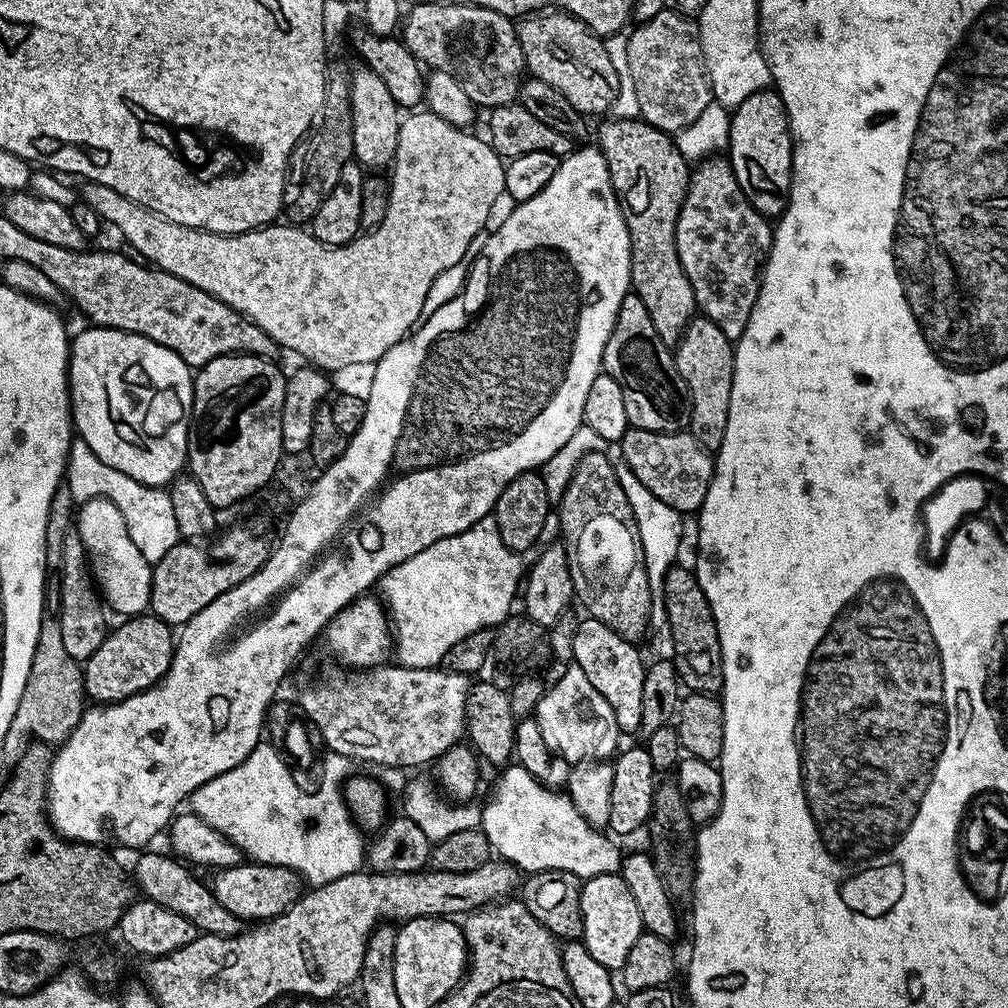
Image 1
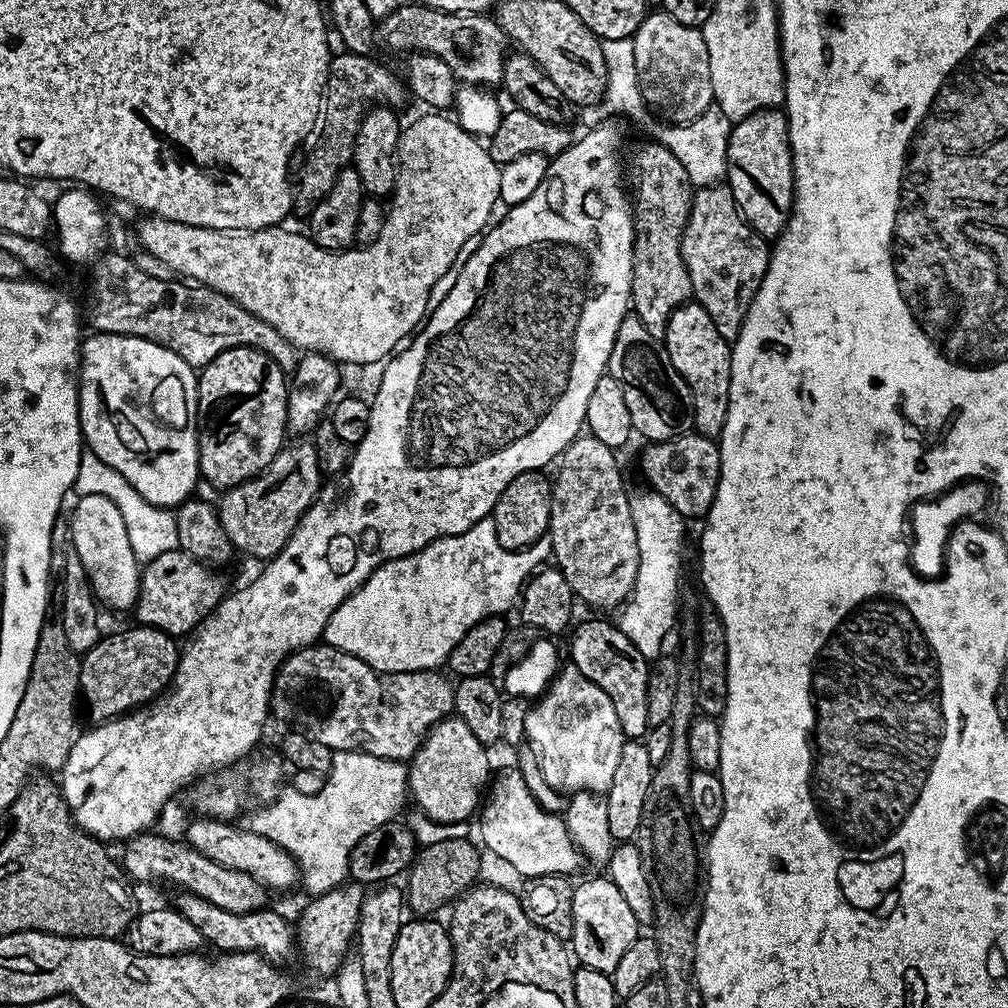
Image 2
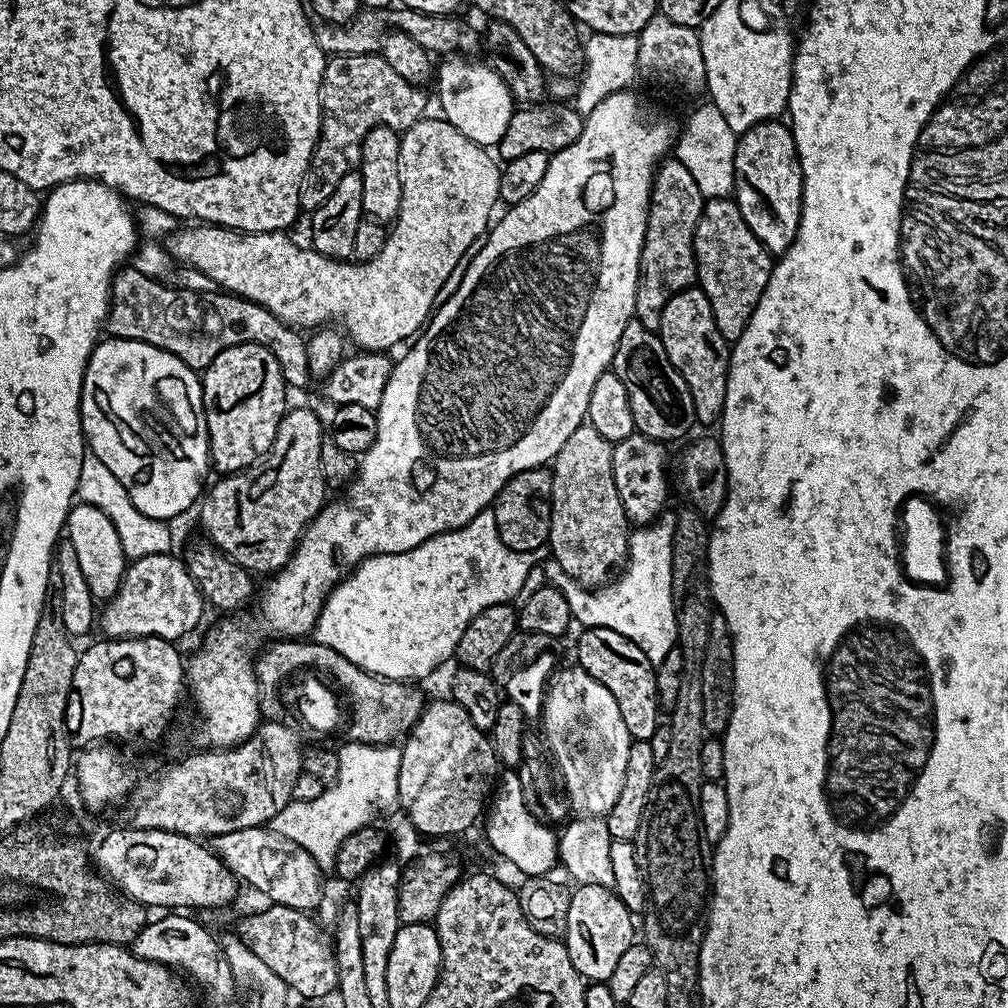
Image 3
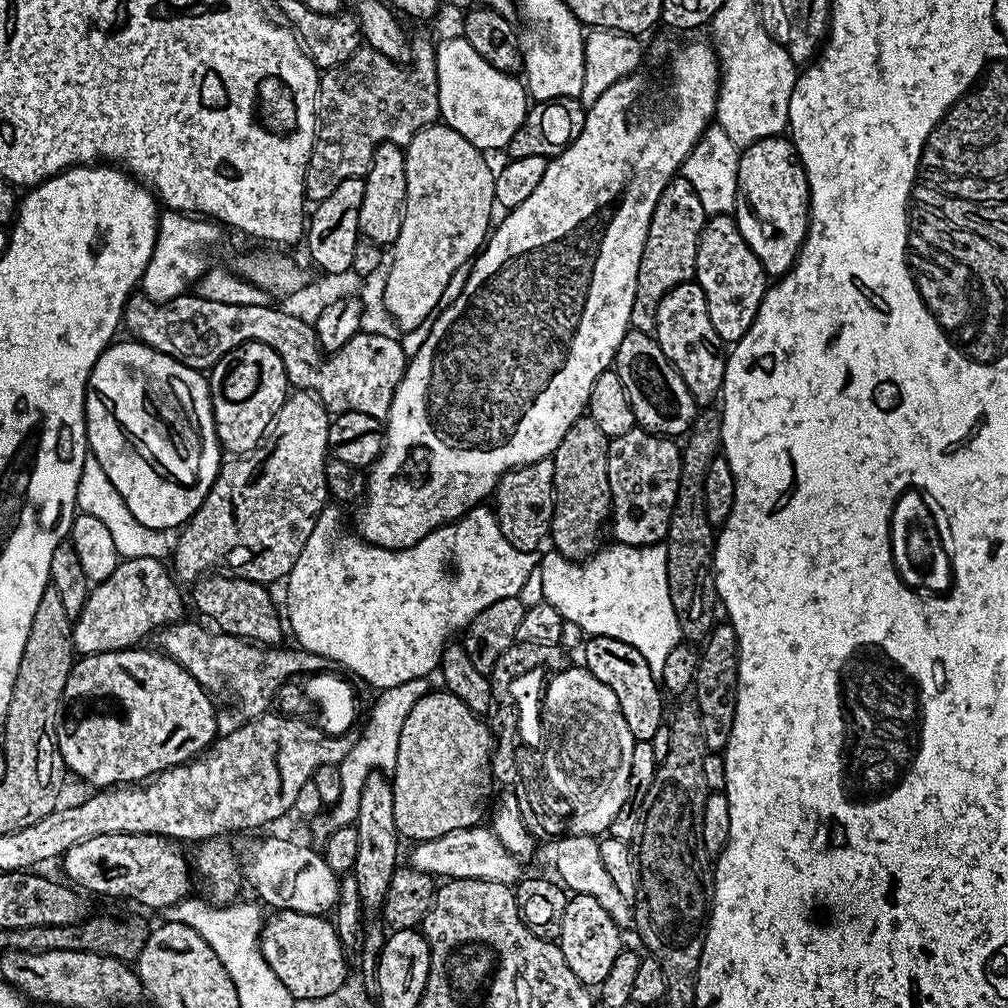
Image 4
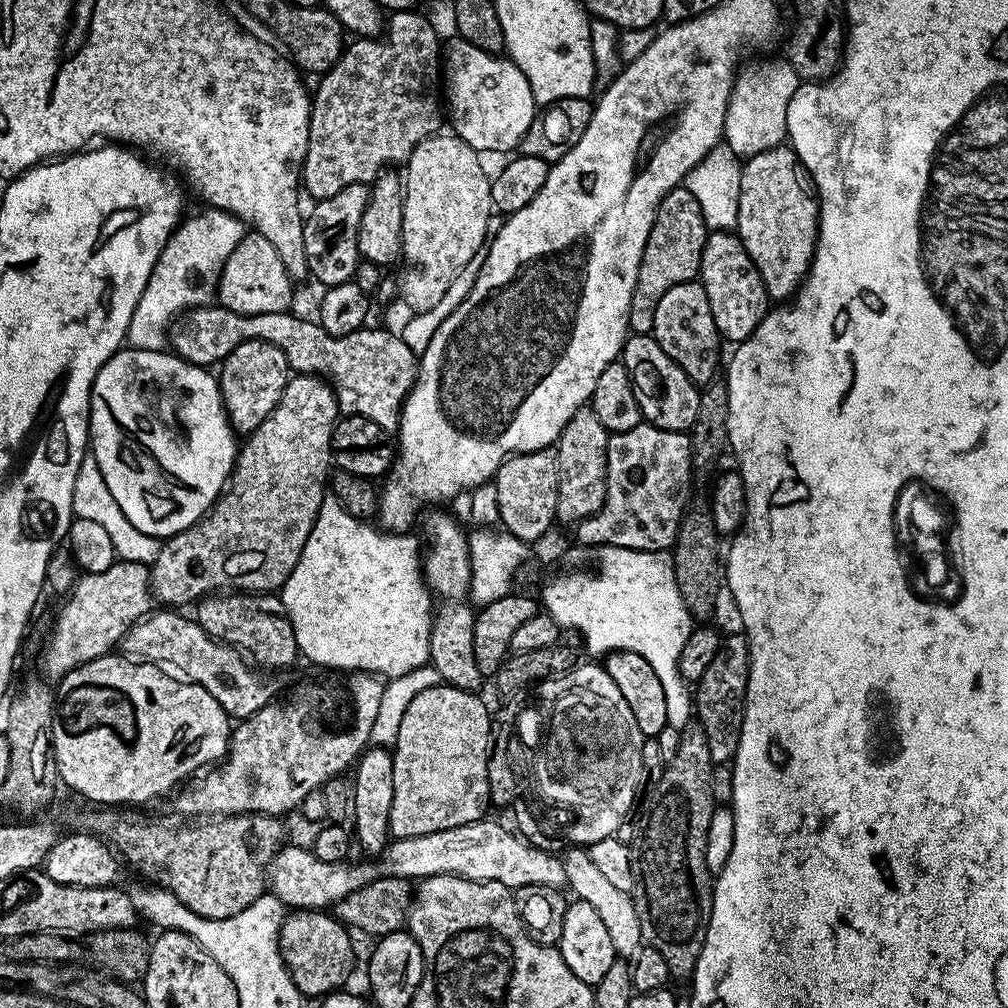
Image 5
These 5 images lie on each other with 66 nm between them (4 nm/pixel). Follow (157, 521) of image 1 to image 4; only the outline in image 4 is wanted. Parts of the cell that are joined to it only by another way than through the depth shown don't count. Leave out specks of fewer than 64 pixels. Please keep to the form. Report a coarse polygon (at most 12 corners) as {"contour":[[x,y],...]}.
{"contour":[[98,458],[84,459],[76,506],[110,530],[120,558],[164,560],[169,533],[142,526]]}

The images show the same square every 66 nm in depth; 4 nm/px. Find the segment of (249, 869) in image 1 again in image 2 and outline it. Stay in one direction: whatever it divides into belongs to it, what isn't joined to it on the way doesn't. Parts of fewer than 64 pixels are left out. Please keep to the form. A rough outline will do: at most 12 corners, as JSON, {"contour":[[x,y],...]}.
{"contour":[[134,836],[122,868],[169,880],[234,914],[259,912],[269,889],[210,862],[183,839]]}

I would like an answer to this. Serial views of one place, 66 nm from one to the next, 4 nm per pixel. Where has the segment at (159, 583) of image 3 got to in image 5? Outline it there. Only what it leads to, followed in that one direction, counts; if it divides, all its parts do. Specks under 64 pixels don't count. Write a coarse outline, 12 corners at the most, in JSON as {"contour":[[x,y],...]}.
{"contour":[[117,559],[77,579],[43,675],[107,656],[154,608],[149,565]]}

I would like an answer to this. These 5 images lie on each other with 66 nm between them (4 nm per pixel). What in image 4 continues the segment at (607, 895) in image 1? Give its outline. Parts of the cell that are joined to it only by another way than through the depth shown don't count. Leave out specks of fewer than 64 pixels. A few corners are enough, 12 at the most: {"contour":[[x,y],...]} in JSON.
{"contour":[[573,895],[558,941],[566,966],[599,986],[622,951],[622,929]]}

